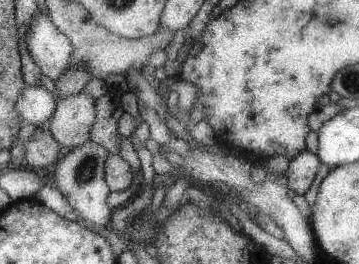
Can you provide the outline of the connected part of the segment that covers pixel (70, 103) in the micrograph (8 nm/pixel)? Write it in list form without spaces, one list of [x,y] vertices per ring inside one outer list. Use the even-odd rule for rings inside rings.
[[[84,91],[58,99],[57,109],[46,126],[62,150],[74,149],[90,139],[94,102]]]

